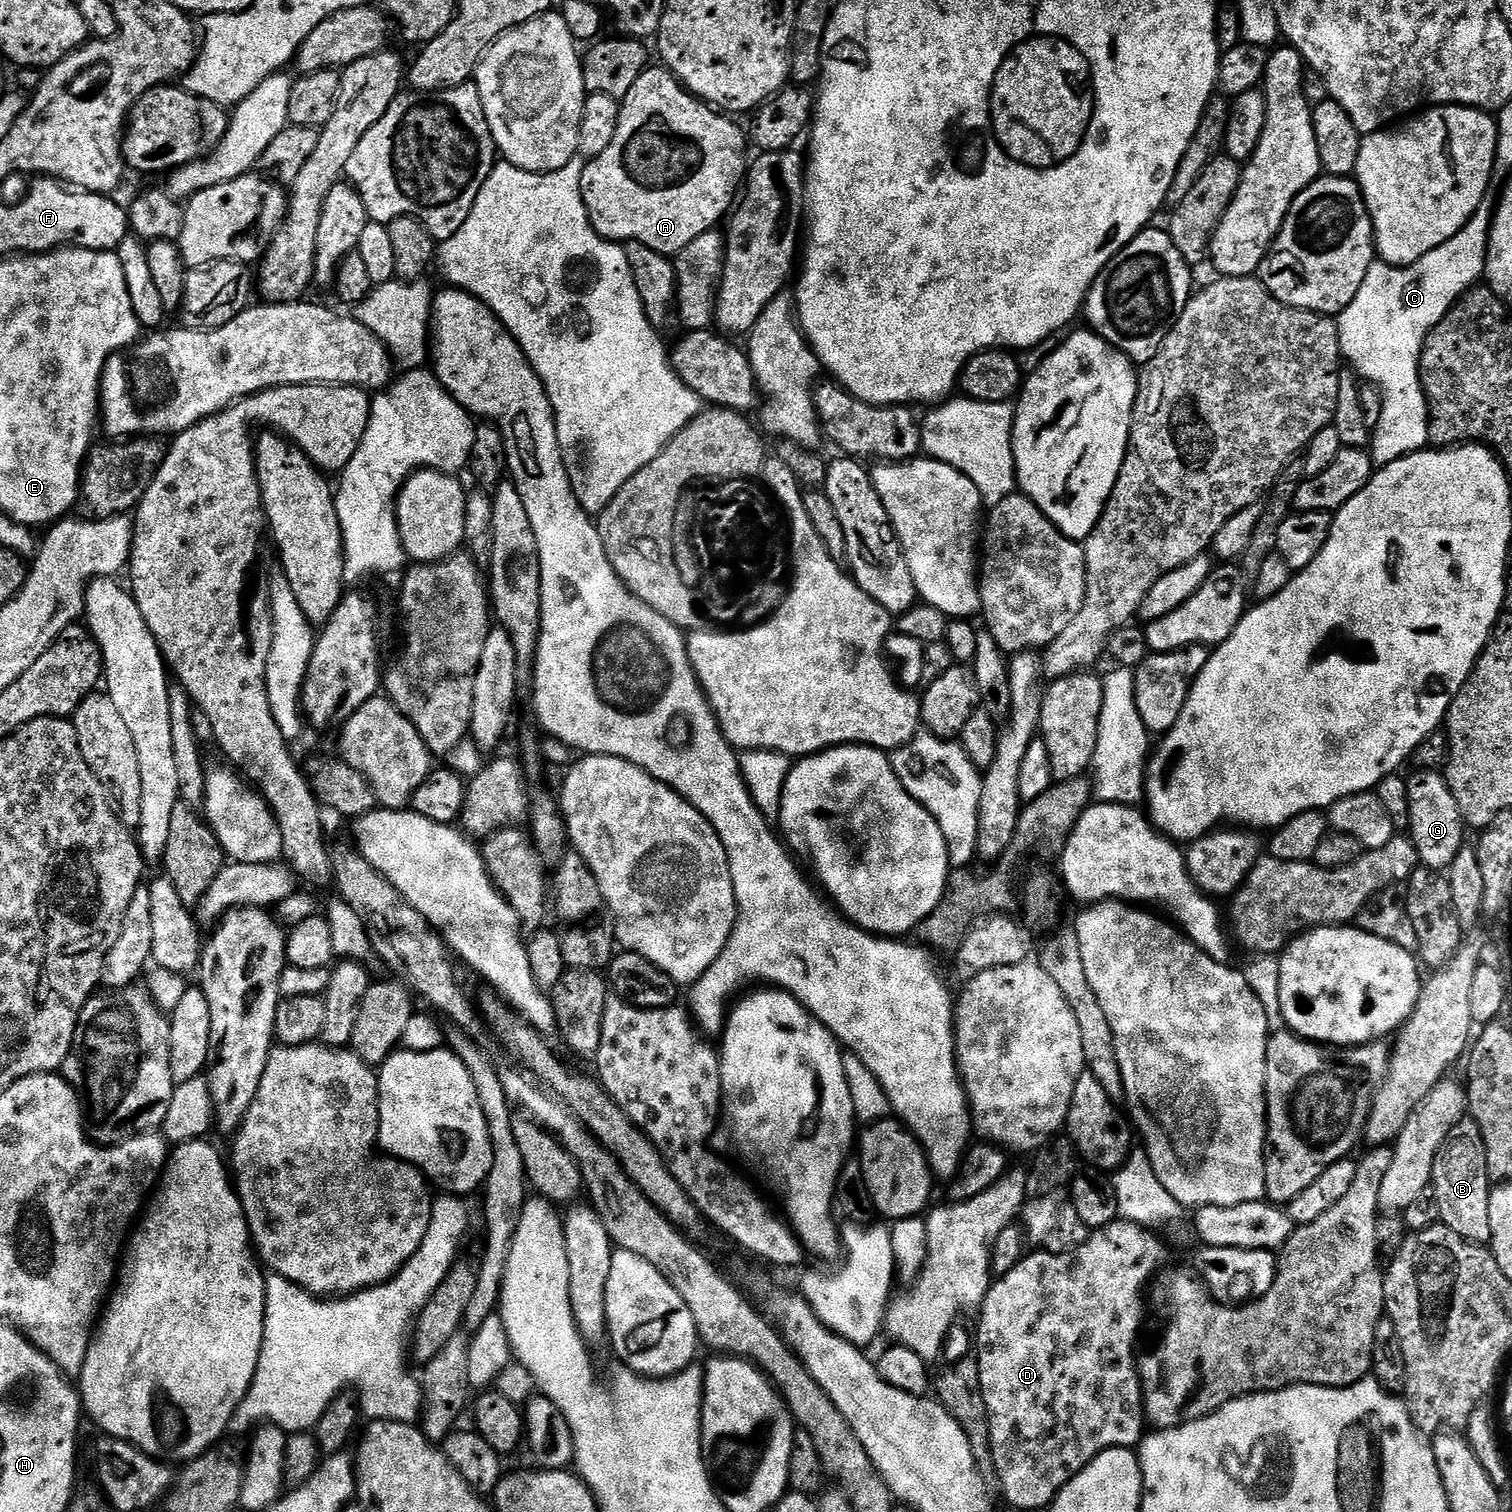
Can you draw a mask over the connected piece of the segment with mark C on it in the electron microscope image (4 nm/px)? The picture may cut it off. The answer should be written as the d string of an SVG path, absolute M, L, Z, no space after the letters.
M1485 198L1468 220L1466 227L1458 230L1454 238L1442 242L1442 246L1438 246L1435 252L1426 254L1418 262L1403 266L1373 262L1362 282L1362 290L1354 294L1354 302L1350 302L1350 306L1346 306L1346 310L1342 310L1336 320L1336 329L1340 335L1340 350L1345 361L1356 362L1360 356L1368 356L1371 352L1376 355L1373 364L1360 360L1354 369L1355 375L1361 381L1375 386L1382 397L1380 414L1374 420L1371 432L1370 455L1373 465L1392 464L1412 452L1419 452L1429 447L1428 400L1424 396L1424 387L1420 381L1420 355L1424 348L1424 338L1446 318L1453 305L1469 289L1481 283L1488 257L1488 232L1492 229L1493 211L1493 201Z

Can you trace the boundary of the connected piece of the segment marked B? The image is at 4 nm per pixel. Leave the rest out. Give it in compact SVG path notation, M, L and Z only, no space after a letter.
M1463 1118L1450 1130L1448 1139L1436 1154L1432 1171L1431 1188L1438 1194L1438 1206L1442 1209L1440 1223L1454 1234L1466 1238L1471 1244L1487 1245L1490 1230L1490 1177L1486 1158L1486 1142L1482 1130L1471 1118Z

